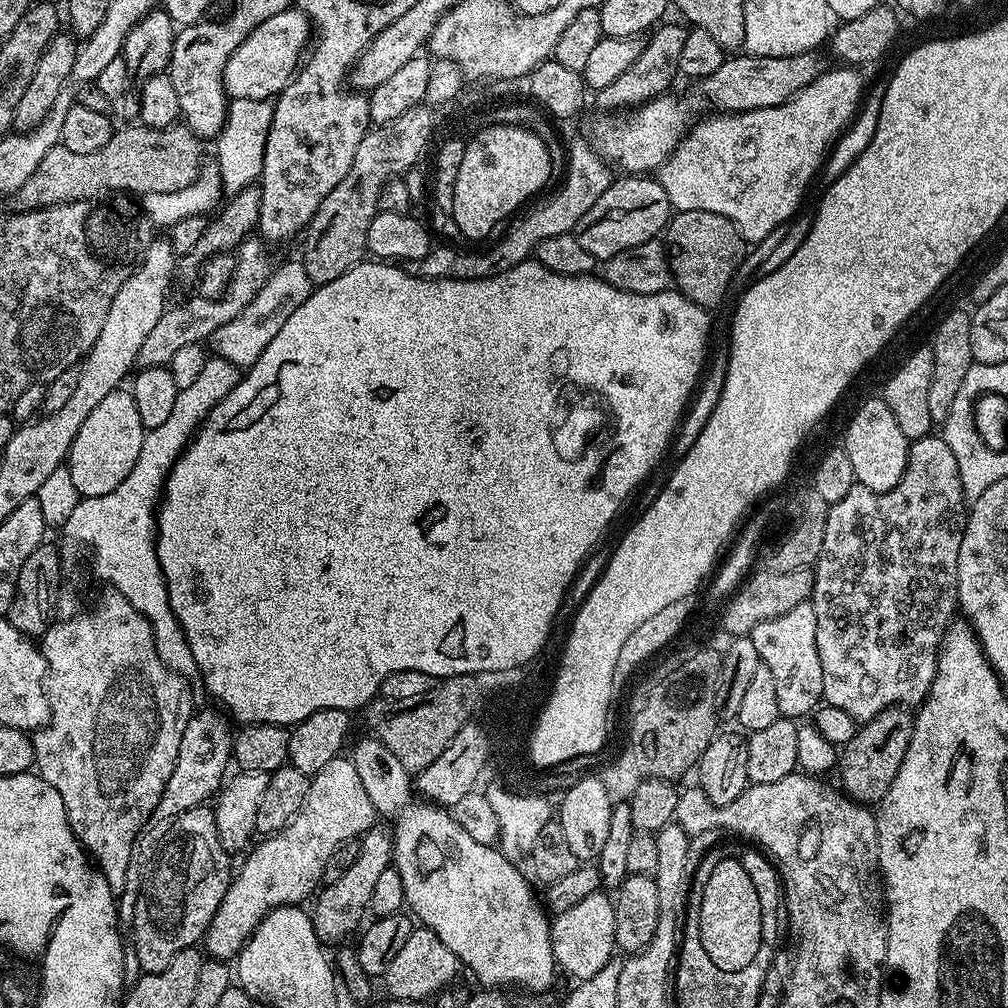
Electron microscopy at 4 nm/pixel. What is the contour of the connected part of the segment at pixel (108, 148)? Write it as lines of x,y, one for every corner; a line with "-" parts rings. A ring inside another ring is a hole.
139,122
133,124
133,128
117,127
112,133
110,142
106,142
102,150
94,150
94,154
74,154
74,150
66,150
66,146
59,143
42,158
36,172
30,174
26,182
14,193
15,207
20,210
48,208
51,204
92,200
101,194
135,194
140,198
148,194
166,194
182,190
200,175
202,140
188,129
187,124
177,122
165,128
148,128

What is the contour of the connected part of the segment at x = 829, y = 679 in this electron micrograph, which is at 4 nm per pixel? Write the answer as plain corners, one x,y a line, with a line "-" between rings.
929,434
921,440
909,443
906,474
902,474
902,482
898,482
898,486
894,490
875,492
866,486
855,483
841,501
829,507
826,518
826,538
822,538
820,557
817,558
814,565
816,581
810,597
810,603
814,606
814,614
816,615
818,658
822,658
822,682
824,683
824,700
827,704
838,706
838,710
846,710
846,714
850,714
850,718
854,718
858,722
873,720
887,708
923,704
928,696
930,686
934,682
940,643
948,627
954,623
955,616
952,615
957,615
958,612
956,599
958,550
962,546
964,523
967,521
968,513
962,490
962,478
958,474
958,461
954,458
954,450
950,450
950,446
940,434

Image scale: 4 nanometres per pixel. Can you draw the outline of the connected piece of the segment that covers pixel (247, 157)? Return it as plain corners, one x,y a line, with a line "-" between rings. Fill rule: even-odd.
236,99
229,103
227,122
216,137
216,161
221,172
223,188
233,196
244,188
249,188
260,177
264,161
266,138
270,122
273,120
273,103
262,99

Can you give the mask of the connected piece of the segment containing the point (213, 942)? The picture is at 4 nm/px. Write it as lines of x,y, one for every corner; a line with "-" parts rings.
339,755
330,762
326,762
326,766
322,766
322,770
318,770
315,776
309,779
306,802
302,802
296,817
288,823
283,832
261,839
264,841
258,846
256,844
243,857
245,858
244,865
241,868
239,865
235,869
232,882
228,885
210,926
204,931
203,951
209,957
225,962
239,956
244,945
252,937
252,932
266,918
266,914
276,908
303,905
305,903
303,900
308,895
311,897
321,887
326,862
330,862
330,854
334,854
334,850
338,850
340,844
363,836
369,828
373,827
375,820
372,819
377,819
377,816
376,807
366,795
366,789
362,787
362,778
358,778
358,770
352,764
351,759

